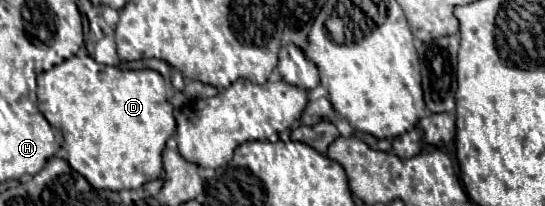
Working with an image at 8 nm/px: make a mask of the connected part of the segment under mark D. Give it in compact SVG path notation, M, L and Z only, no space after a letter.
M72 56L37 77L38 110L64 136L68 164L98 190L140 188L162 174L162 150L174 134L176 121L171 99L174 89L168 78L156 70L120 70L102 66L90 56Z

